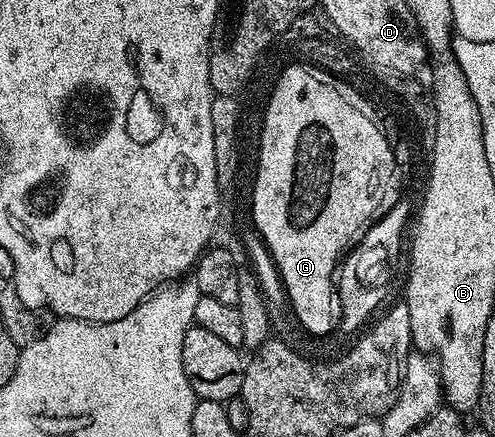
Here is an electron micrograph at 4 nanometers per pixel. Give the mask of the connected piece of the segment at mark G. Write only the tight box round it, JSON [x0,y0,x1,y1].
[251,71,397,337]

